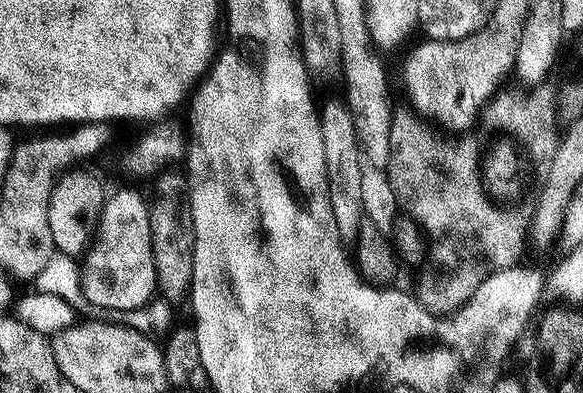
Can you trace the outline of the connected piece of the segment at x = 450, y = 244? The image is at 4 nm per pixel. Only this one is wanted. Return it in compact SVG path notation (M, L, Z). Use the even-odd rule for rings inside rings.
M501 91L491 99L478 128L467 135L461 136L464 137L461 141L443 141L442 138L432 133L431 129L425 126L427 124L419 116L409 114L397 114L390 127L390 143L392 146L390 147L390 159L388 160L388 178L390 179L390 187L394 187L397 206L407 216L413 217L419 223L420 230L426 238L426 260L423 265L419 266L420 278L416 281L414 296L429 313L451 315L472 298L474 291L478 291L478 287L482 287L482 283L490 274L496 273L500 269L510 269L521 264L520 256L524 253L524 241L526 245L530 237L530 226L536 210L536 199L540 196L540 191L550 175L550 163L554 163L554 155L558 144L558 133L556 137L558 121L554 116L553 102L551 105L548 101L531 101L528 97L515 97L514 94L507 93L507 91Z

